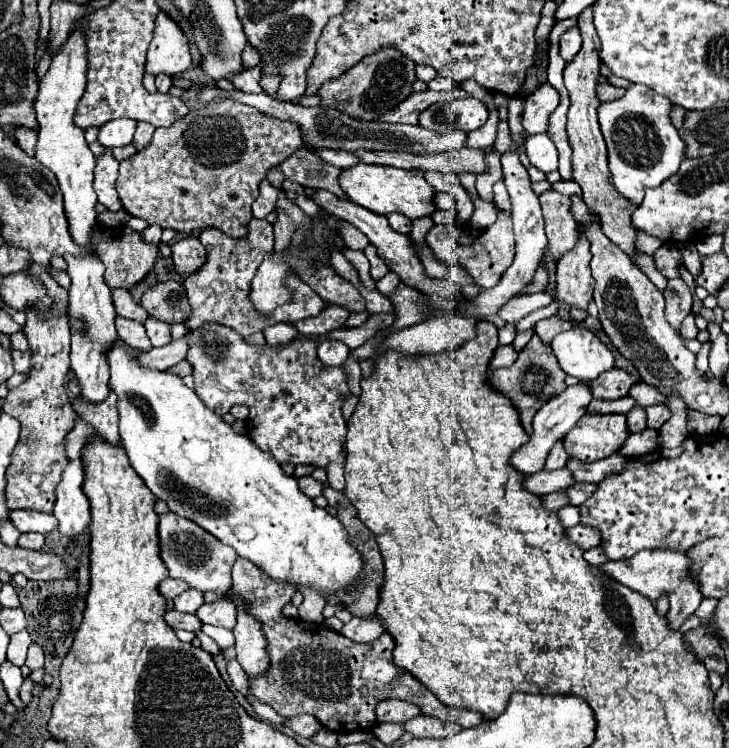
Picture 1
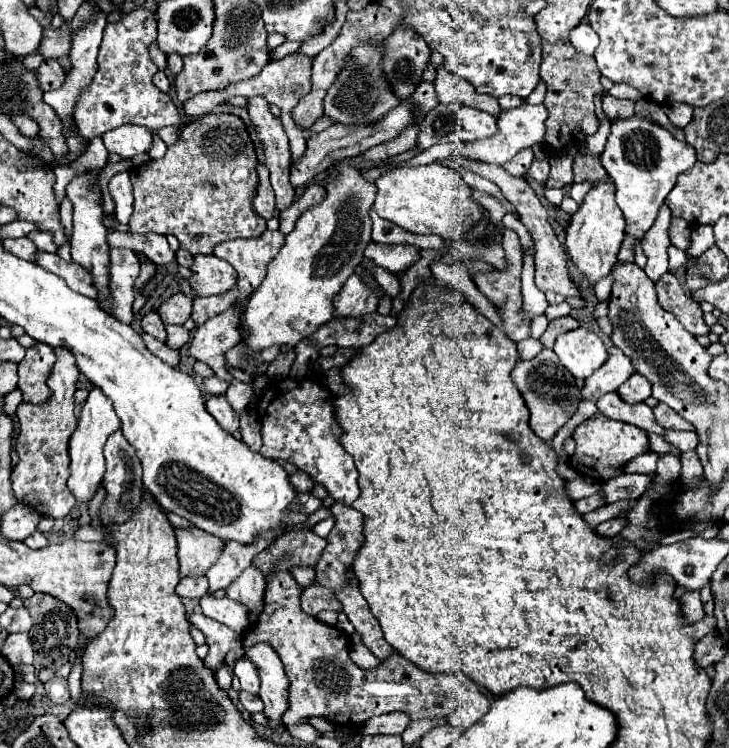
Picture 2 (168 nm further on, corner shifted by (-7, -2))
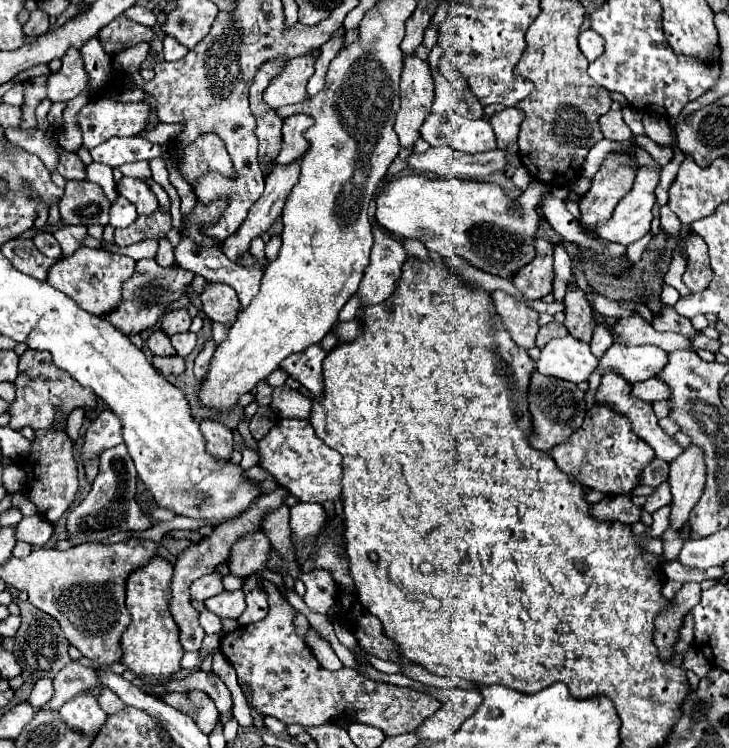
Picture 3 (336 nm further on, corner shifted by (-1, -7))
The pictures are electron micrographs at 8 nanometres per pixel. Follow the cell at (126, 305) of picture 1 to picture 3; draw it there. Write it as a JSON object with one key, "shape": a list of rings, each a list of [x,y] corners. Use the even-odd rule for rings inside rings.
{"shape":[[[155,330],[151,336],[149,336],[149,342],[147,342],[149,350],[155,354],[155,356],[175,356],[175,348],[171,346],[171,340],[167,334],[163,334],[161,330]]]}

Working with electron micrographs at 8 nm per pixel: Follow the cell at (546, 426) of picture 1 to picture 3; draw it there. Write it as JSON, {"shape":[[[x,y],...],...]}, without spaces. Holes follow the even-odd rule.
{"shape":[[[613,344],[599,362],[599,370],[617,372],[627,382],[637,384],[655,378],[667,364],[667,352],[657,346]]]}

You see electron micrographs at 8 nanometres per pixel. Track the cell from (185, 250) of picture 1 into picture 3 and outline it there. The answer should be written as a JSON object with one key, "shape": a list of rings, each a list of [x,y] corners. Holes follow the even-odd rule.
{"shape":[[[207,284],[201,300],[203,300],[205,314],[211,320],[227,326],[231,326],[237,320],[239,312],[243,310],[235,290],[227,284]]]}

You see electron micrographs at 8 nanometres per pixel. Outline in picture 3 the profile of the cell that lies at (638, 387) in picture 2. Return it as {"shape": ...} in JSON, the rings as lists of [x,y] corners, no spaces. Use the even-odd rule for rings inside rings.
{"shape":[[[655,378],[655,380],[645,380],[639,384],[633,384],[633,394],[635,394],[635,398],[645,400],[645,402],[657,402],[657,400],[669,400],[671,388],[661,378]]]}

